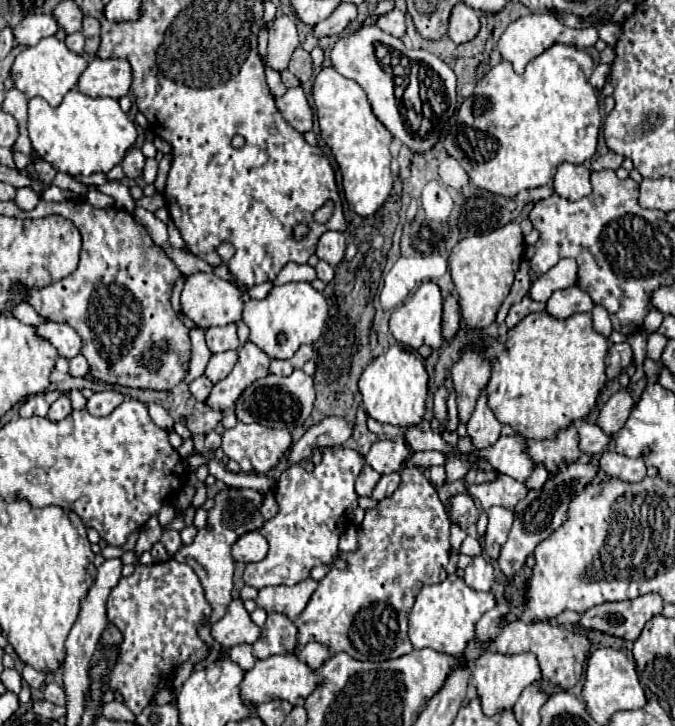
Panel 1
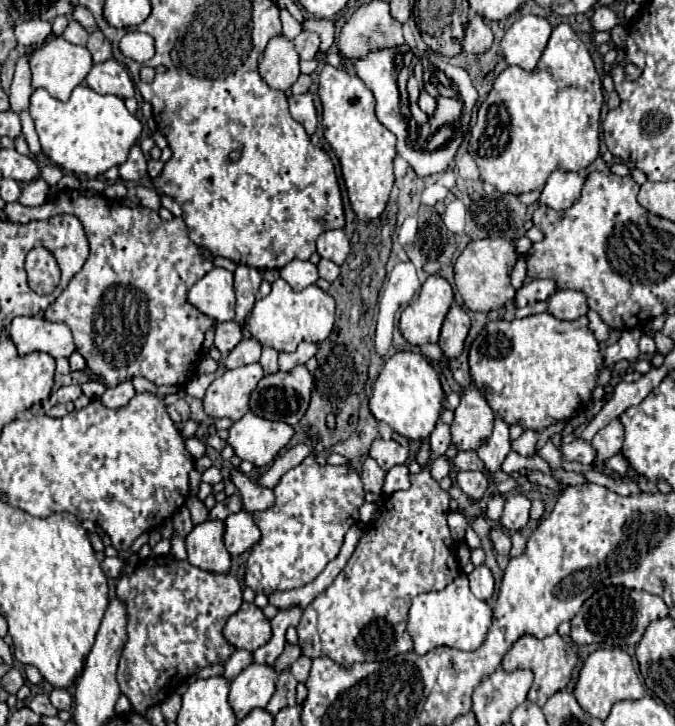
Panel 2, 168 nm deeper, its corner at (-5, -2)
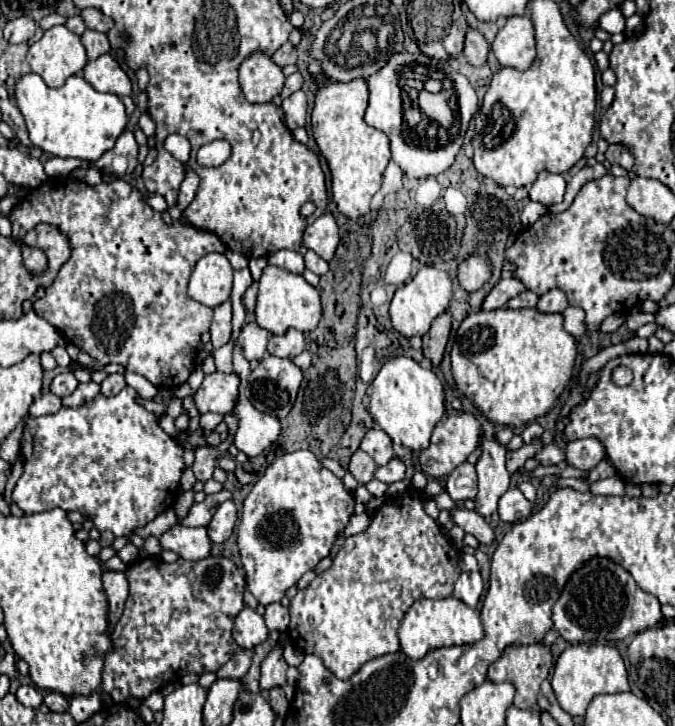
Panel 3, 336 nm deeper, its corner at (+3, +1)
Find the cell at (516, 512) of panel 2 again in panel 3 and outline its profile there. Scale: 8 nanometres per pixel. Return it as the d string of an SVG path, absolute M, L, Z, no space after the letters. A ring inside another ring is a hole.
M510 488L498 502L498 514L502 522L520 522L530 516L532 504L518 488Z

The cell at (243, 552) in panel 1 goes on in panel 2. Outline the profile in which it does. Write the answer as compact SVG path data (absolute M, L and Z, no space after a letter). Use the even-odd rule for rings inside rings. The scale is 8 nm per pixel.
M248 511L232 513L224 521L224 545L230 551L230 555L240 555L248 549L252 549L254 543L260 539L260 529L256 527L252 515Z

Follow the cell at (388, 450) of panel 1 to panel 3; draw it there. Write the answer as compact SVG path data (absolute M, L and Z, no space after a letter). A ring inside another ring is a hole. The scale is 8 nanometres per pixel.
M368 430L360 448L372 456L372 460L378 464L378 466L384 466L388 464L392 458L394 458L394 452L392 452L392 440L390 436L384 432L384 430Z

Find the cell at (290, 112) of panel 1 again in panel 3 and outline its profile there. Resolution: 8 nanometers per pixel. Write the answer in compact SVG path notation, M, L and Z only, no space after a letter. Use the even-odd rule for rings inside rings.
M298 90L292 96L284 98L282 110L284 110L284 118L286 118L286 124L288 124L290 130L296 130L300 126L306 126L308 102L306 102L306 94L302 90Z

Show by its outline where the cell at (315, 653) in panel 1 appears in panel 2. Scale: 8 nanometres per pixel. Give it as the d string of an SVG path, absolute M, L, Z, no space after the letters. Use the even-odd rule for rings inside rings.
M302 655L302 657L290 667L290 671L292 671L292 675L294 675L300 683L304 683L304 681L308 679L308 673L310 673L310 659L308 659L306 655Z

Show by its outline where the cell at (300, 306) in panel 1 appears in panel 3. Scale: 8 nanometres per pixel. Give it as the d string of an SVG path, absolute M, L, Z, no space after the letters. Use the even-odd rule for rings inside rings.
M268 264L268 268L264 268L258 284L260 284L260 290L258 290L258 300L256 300L256 308L254 308L254 318L260 328L268 330L274 336L282 336L290 328L296 328L300 332L310 332L318 326L318 322L322 318L320 294L302 276L284 272L282 268Z

